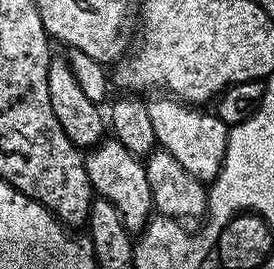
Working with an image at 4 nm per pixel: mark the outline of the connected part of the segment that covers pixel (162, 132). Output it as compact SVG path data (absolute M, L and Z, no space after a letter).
M171 95L153 97L156 98L148 101L148 110L150 123L154 123L157 146L194 175L194 179L211 183L224 162L230 126L207 108L189 105Z

